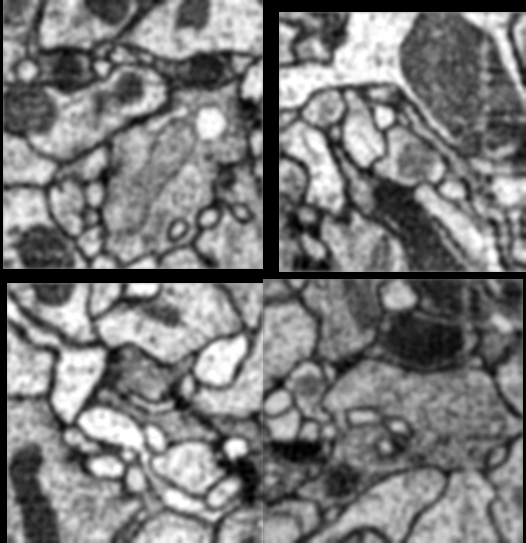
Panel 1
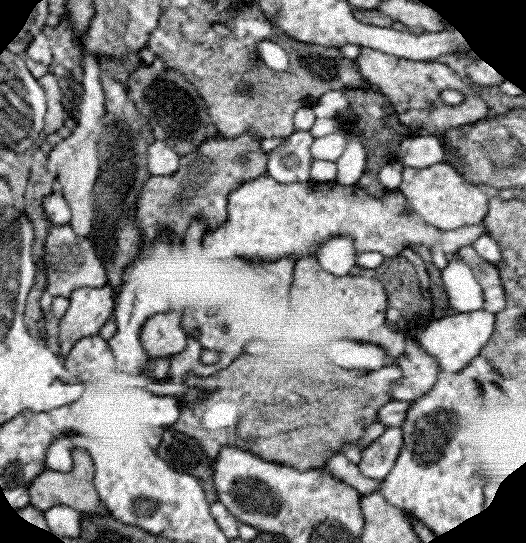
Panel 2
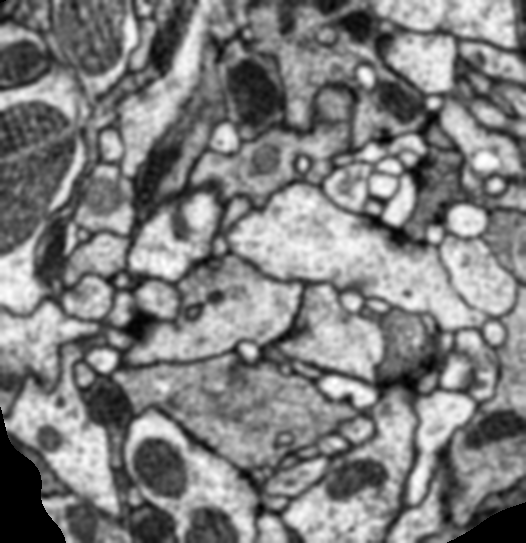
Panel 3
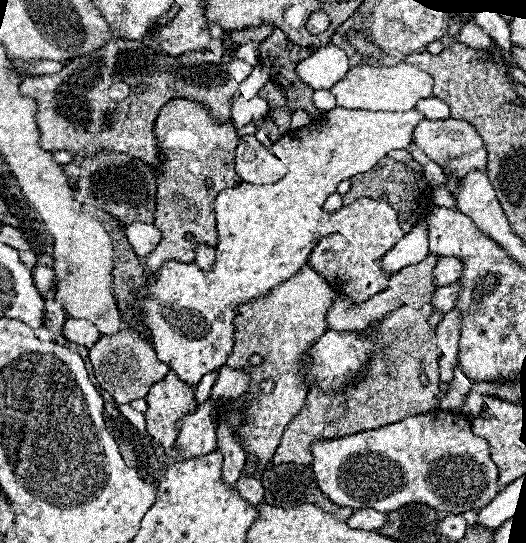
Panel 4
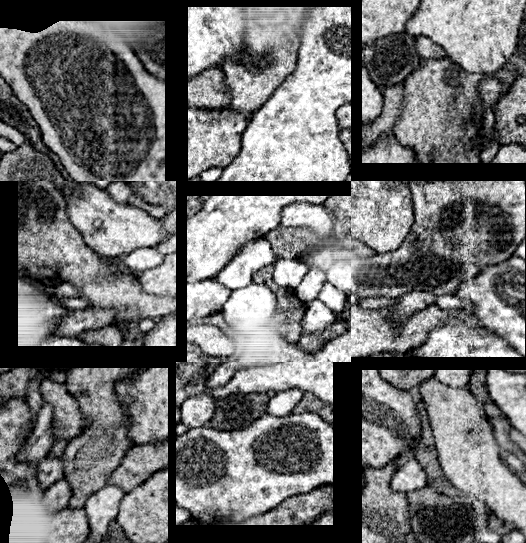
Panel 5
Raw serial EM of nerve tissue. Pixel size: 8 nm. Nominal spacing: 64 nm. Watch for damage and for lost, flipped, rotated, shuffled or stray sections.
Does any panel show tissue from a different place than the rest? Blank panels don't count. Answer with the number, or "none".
none

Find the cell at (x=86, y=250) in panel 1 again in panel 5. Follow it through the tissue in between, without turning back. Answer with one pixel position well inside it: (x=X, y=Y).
(x=48, y=471)

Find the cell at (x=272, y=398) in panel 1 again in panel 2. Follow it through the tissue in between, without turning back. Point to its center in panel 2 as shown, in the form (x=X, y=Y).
(x=323, y=170)

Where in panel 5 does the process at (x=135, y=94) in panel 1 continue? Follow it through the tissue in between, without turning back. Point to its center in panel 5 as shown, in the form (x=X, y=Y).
(x=222, y=478)

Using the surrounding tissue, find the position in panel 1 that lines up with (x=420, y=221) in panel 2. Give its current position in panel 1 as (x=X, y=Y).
(x=182, y=441)

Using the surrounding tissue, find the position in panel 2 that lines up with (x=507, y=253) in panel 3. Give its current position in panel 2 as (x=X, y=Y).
(x=466, y=165)

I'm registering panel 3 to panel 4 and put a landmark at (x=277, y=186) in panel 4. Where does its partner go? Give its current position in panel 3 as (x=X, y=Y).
(x=344, y=219)

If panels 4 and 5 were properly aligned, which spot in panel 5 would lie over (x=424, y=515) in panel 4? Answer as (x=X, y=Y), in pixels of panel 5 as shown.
(x=224, y=420)

